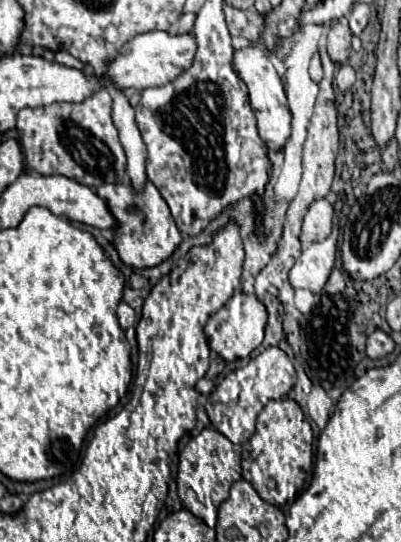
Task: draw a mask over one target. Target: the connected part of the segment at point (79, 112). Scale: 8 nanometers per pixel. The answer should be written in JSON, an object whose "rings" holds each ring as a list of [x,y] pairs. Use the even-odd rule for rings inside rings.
{"rings":[[[106,89],[92,93],[88,99],[84,99],[84,103],[52,103],[46,107],[18,111],[16,131],[20,133],[20,145],[26,155],[28,167],[38,171],[40,175],[70,177],[92,189],[104,183],[126,183],[126,157],[118,141],[118,131],[112,123],[110,111],[112,111],[112,97]]]}

